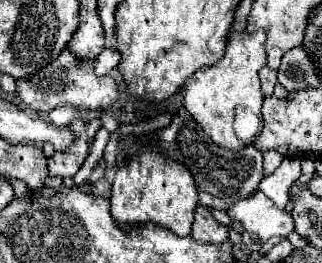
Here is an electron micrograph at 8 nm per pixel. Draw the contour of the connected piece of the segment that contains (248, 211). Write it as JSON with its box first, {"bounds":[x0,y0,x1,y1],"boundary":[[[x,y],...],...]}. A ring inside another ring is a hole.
{"bounds":[227,192,293,244],"boundary":[[[263,192],[253,194],[247,200],[233,204],[227,214],[243,222],[243,228],[257,238],[257,244],[265,244],[271,236],[289,236],[293,232],[293,216],[281,210]]]}

